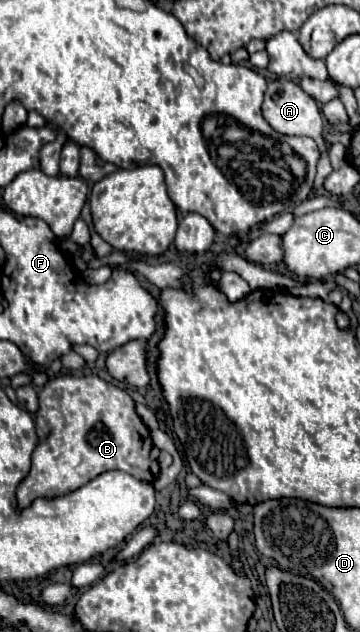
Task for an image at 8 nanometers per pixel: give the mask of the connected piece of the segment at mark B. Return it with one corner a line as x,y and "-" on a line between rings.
88,374
88,376
60,376
52,378
46,382
42,392
38,394
40,398
40,408
36,412
36,432
40,438
40,444
36,446
32,454
32,470
24,478
24,482
18,486
16,498
18,498
18,508
28,506
34,498
44,496
44,498
54,498
68,494
72,490
78,490
92,478
100,476
106,470
122,470
142,482
156,482
160,474
160,466
156,460
150,458
152,452
152,436
148,426
142,422
142,418
136,412
136,402
132,396
100,378
98,374

